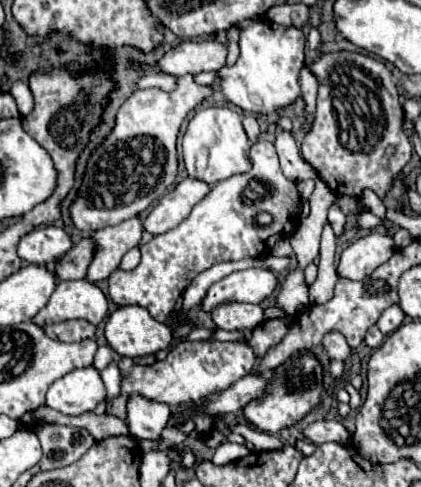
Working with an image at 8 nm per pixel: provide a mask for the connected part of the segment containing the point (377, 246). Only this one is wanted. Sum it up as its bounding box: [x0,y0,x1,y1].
[337,234,395,280]

